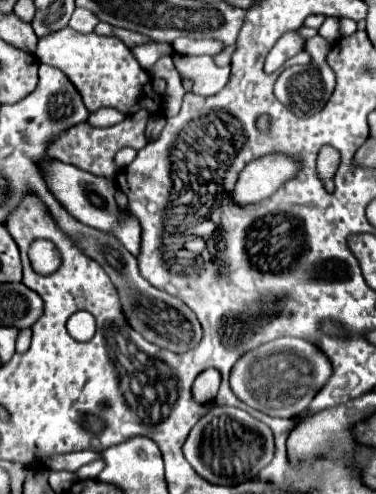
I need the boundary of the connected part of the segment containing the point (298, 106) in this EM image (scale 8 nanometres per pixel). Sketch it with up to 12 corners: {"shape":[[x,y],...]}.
{"shape":[[306,41],[312,63],[286,67],[274,95],[298,117],[330,99],[336,75],[326,63],[332,45]]}

